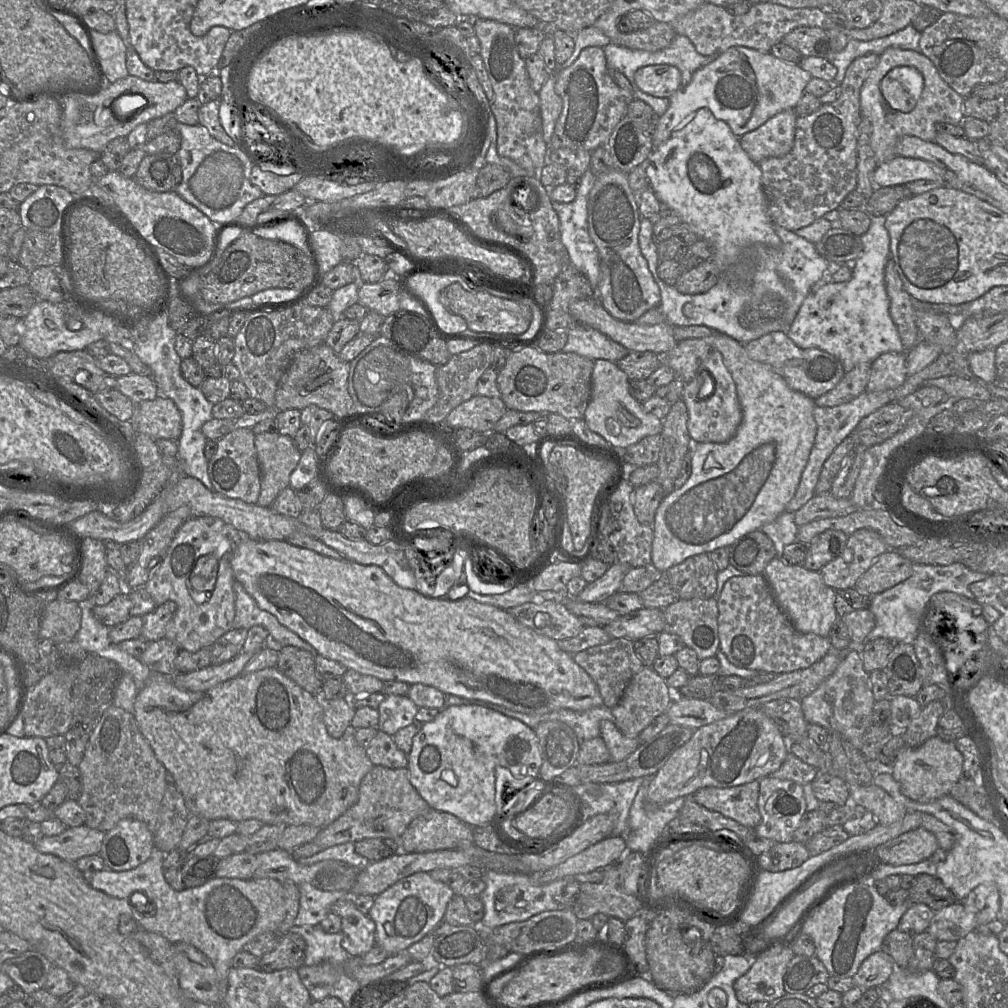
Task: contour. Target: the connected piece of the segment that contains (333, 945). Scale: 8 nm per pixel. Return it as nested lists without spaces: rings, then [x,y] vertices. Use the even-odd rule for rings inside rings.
[[[302,883],[298,885],[300,892],[299,910],[294,920],[294,925],[289,932],[299,934],[305,941],[304,965],[312,966],[322,962],[330,962],[334,965],[344,965],[349,959],[350,955],[342,948],[342,933],[326,933],[320,922],[332,910],[332,906],[344,897],[350,897],[350,893],[343,891],[323,891],[309,883]]]

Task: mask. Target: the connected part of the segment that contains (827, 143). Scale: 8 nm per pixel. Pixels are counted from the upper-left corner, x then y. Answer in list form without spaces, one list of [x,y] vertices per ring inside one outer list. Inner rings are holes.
[[[876,54],[855,59],[840,83],[840,96],[810,115],[797,117],[792,150],[783,157],[766,158],[758,164],[768,213],[774,224],[791,231],[808,226],[827,212],[839,209],[844,198],[856,189],[860,92],[866,76],[878,60]]]

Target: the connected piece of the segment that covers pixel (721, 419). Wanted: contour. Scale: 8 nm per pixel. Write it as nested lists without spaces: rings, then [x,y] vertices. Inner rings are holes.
[[[711,350],[703,360],[700,375],[685,384],[681,399],[687,407],[687,428],[694,444],[726,443],[734,437],[742,421],[742,410],[738,401],[736,384],[724,365],[719,351]],[[707,375],[710,375],[714,381],[714,391],[709,397],[700,399],[698,395]]]

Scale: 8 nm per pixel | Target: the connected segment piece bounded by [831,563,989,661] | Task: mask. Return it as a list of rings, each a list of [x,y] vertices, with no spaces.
[[[962,563],[945,566],[912,564],[912,575],[908,579],[870,598],[869,609],[875,617],[875,627],[865,638],[864,644],[852,645],[850,641],[849,647],[845,650],[831,649],[831,651],[839,653],[842,661],[850,650],[857,650],[862,655],[863,646],[877,638],[886,638],[894,643],[912,643],[913,645],[913,641],[919,633],[924,612],[928,610],[928,602],[934,594],[947,591],[974,599],[969,585],[984,580],[988,576],[970,570]]]

